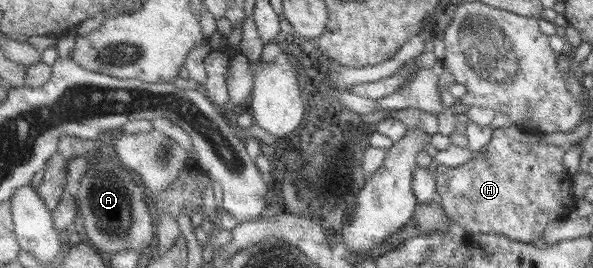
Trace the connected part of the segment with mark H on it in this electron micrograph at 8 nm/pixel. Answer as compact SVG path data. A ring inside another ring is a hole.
M516 126L502 127L493 131L491 144L485 146L481 151L487 152L487 157L473 158L470 162L463 164L462 166L452 168L446 165L438 165L436 167L435 179L437 180L437 189L439 199L445 208L446 214L456 223L459 224L467 233L475 235L476 233L482 234L494 234L498 236L504 236L510 240L516 242L522 242L526 244L537 245L540 241L542 231L549 222L556 222L559 219L564 219L566 216L572 215L575 212L576 198L572 194L571 176L567 170L562 168L561 162L563 154L565 153L564 146L555 146L547 144L543 141L543 136L536 136L536 134L530 134L530 131L521 131Z

